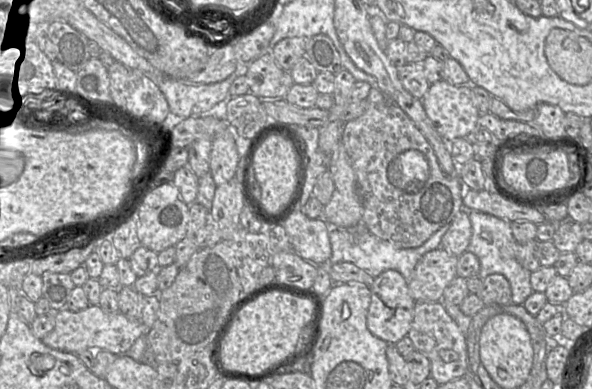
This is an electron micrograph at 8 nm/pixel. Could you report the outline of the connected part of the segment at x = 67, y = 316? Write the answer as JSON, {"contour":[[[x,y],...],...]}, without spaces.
{"contour":[[[90,305],[79,311],[60,310],[54,320],[54,328],[43,339],[53,349],[75,353],[83,350],[102,350],[115,355],[125,354],[140,336],[146,335],[147,326],[120,312],[108,312],[98,305]]]}

